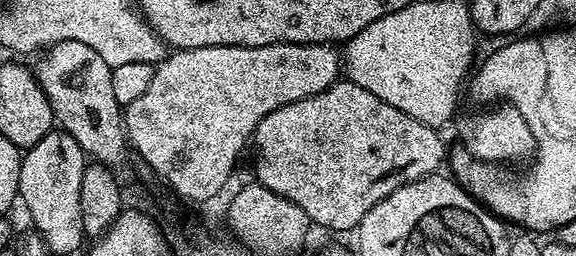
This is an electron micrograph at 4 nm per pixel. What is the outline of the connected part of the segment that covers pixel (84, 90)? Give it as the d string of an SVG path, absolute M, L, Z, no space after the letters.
M82 41L53 43L40 57L34 74L50 101L52 118L59 130L70 133L89 160L102 163L109 169L122 166L130 151L126 146L124 112L120 103L114 101L110 82L113 67L106 65L90 45L82 45Z

